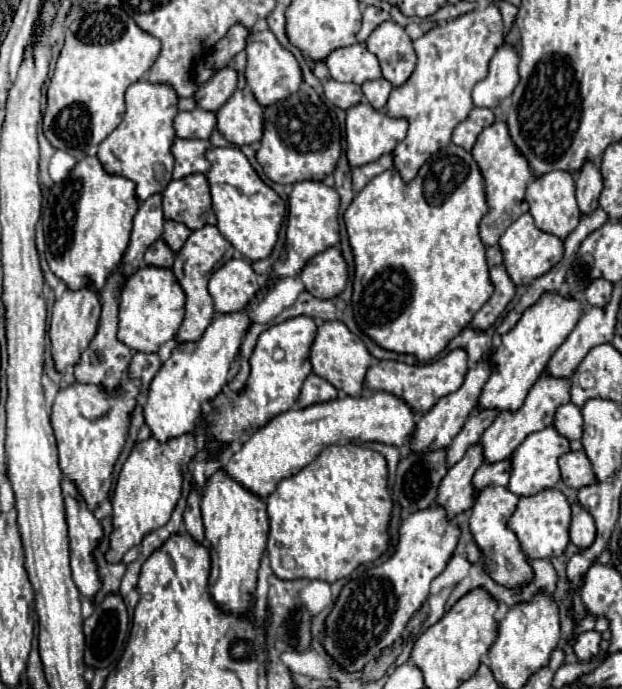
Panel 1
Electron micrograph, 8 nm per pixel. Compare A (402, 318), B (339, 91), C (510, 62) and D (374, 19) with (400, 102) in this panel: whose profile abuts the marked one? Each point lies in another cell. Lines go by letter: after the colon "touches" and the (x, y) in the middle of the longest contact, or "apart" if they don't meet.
A: touches (420, 166)
B: apart
C: touches (486, 74)
D: apart

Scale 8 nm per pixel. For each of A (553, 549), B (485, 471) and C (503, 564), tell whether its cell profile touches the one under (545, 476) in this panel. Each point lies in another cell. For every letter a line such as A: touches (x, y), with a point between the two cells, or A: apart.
A: touches (539, 491)
B: touches (509, 471)
C: touches (513, 492)

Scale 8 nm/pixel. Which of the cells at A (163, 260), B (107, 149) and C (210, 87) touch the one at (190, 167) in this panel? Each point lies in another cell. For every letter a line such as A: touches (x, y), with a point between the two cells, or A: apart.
A: apart
B: touches (173, 157)
C: apart

